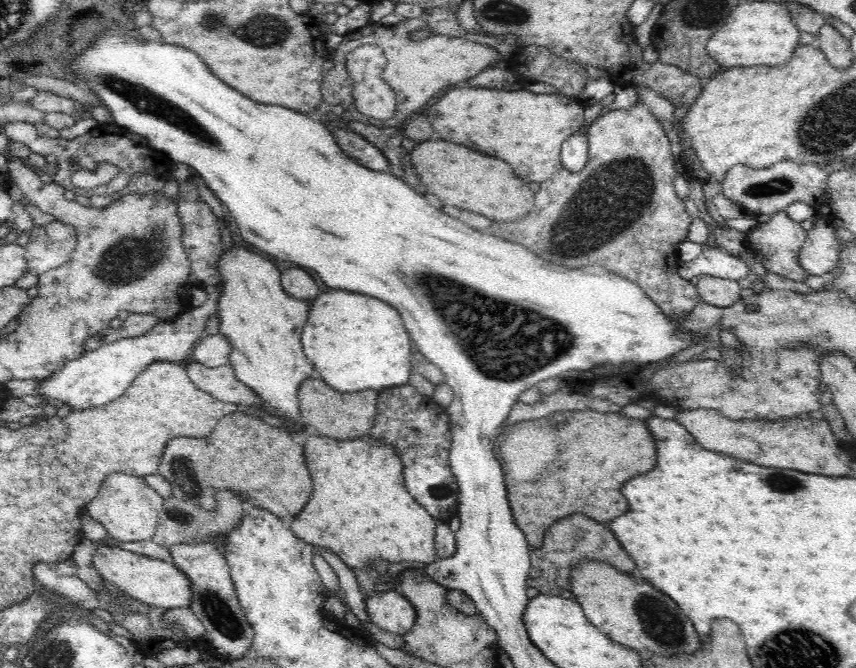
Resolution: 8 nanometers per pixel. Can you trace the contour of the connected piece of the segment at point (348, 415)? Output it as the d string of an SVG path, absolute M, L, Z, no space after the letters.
M310 378L302 382L299 392L300 422L311 432L337 440L360 439L368 435L374 426L379 392L340 393L326 385L322 378Z

